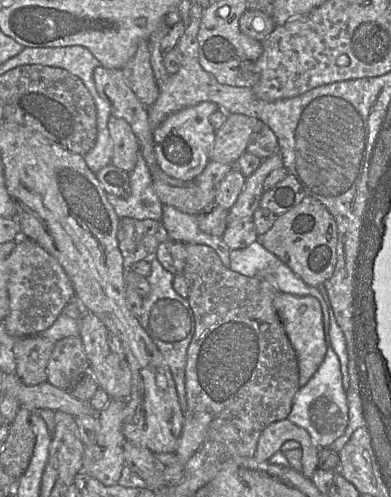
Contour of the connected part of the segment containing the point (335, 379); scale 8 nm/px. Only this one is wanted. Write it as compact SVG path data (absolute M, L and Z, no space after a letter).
M320 284L316 288L318 288L323 298L319 298L316 295L311 296L319 301L322 309L327 352L316 373L305 386L299 389L287 419L294 425L305 429L309 433L313 444L322 449L331 446L345 431L348 423L348 406L343 388L339 359L334 352L330 340L330 321L327 306L331 306L331 303L324 284Z

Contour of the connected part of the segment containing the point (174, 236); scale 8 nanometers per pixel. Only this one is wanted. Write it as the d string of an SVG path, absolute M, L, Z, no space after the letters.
M163 205L161 222L171 240L184 244L200 244L211 247L220 257L223 265L230 267L230 248L221 237L212 236L200 230L196 215L179 211L173 206Z

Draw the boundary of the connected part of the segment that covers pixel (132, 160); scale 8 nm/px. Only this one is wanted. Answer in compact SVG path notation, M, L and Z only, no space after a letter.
M110 115L108 129L113 140L111 164L125 172L130 172L136 165L139 155L139 143L130 124L114 115Z

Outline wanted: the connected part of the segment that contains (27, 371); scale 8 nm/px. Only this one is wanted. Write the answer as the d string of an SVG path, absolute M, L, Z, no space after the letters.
M41 334L17 338L13 352L15 373L26 385L47 381L47 366L56 343Z

